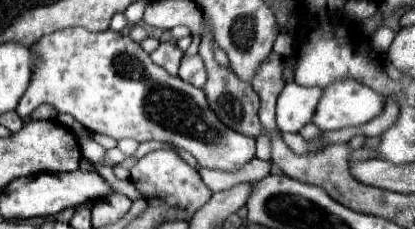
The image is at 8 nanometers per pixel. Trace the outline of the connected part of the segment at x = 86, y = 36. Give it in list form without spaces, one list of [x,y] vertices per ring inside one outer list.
[[[64,28],[36,42],[36,52],[40,52],[42,60],[36,68],[36,74],[26,94],[22,96],[16,108],[16,112],[22,118],[26,118],[38,106],[50,104],[58,112],[74,116],[74,120],[78,120],[84,128],[92,132],[106,134],[116,140],[134,138],[138,142],[146,142],[146,140],[170,142],[178,148],[188,150],[198,160],[200,166],[218,168],[226,172],[240,170],[256,154],[256,144],[252,136],[240,136],[240,132],[232,132],[232,128],[224,126],[216,116],[216,112],[212,112],[202,88],[196,88],[180,80],[178,76],[170,76],[164,68],[152,64],[150,56],[128,34],[120,34],[114,30],[88,32],[84,28]]]

